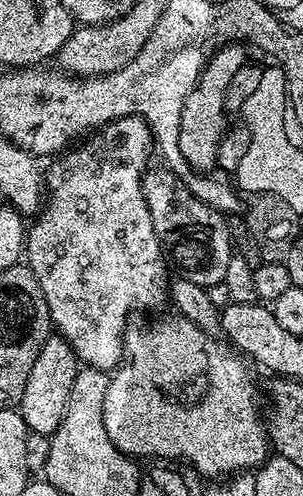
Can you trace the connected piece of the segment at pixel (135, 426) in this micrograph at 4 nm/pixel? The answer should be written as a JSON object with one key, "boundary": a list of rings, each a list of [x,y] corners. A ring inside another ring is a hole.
{"boundary":[[[172,316],[157,322],[156,325],[132,324],[128,328],[123,338],[124,358],[119,368],[110,374],[109,391],[105,391],[105,431],[109,431],[109,439],[113,439],[113,443],[123,453],[135,459],[140,459],[139,457],[178,459],[180,462],[190,465],[203,479],[223,479],[228,475],[258,469],[269,456],[268,426],[265,424],[264,414],[259,414],[259,389],[255,386],[250,371],[247,370],[248,362],[242,356],[232,352],[222,340],[206,334],[201,327],[195,326],[183,316]]]}

